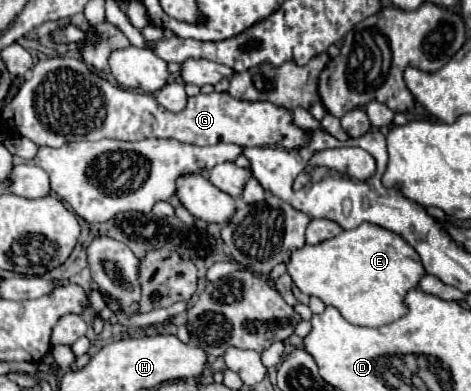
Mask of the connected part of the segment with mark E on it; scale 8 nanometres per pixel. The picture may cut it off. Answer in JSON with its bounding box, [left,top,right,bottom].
[286,223,424,327]

